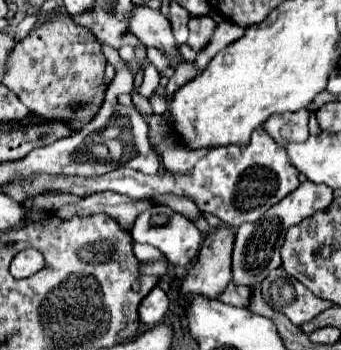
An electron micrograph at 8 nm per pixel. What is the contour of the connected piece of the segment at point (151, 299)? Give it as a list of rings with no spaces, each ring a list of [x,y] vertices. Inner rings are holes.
[[[154,287],[154,289],[142,299],[142,303],[140,303],[140,307],[138,307],[140,321],[142,321],[144,325],[150,325],[150,327],[158,325],[158,323],[164,319],[166,311],[168,311],[168,297],[166,297],[166,293],[164,293],[162,289],[158,289],[158,287]]]

